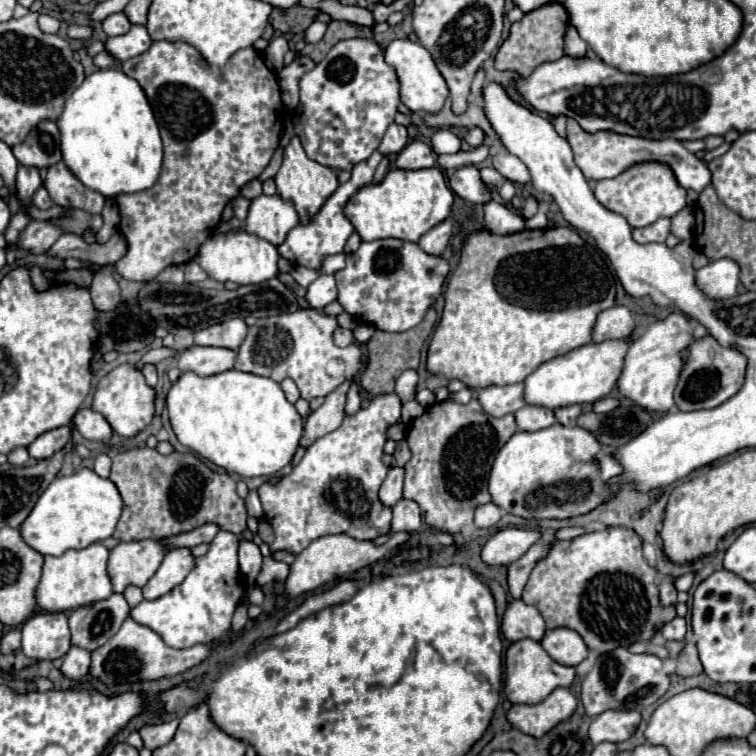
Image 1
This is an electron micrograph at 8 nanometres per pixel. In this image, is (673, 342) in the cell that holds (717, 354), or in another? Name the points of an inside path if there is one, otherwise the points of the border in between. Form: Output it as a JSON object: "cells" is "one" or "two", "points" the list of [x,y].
{"cells":"two","points":[[675,409],[674,390],[677,386],[678,374],[680,374],[682,369],[681,351],[686,346],[689,346],[690,342],[694,341],[694,338]]}

